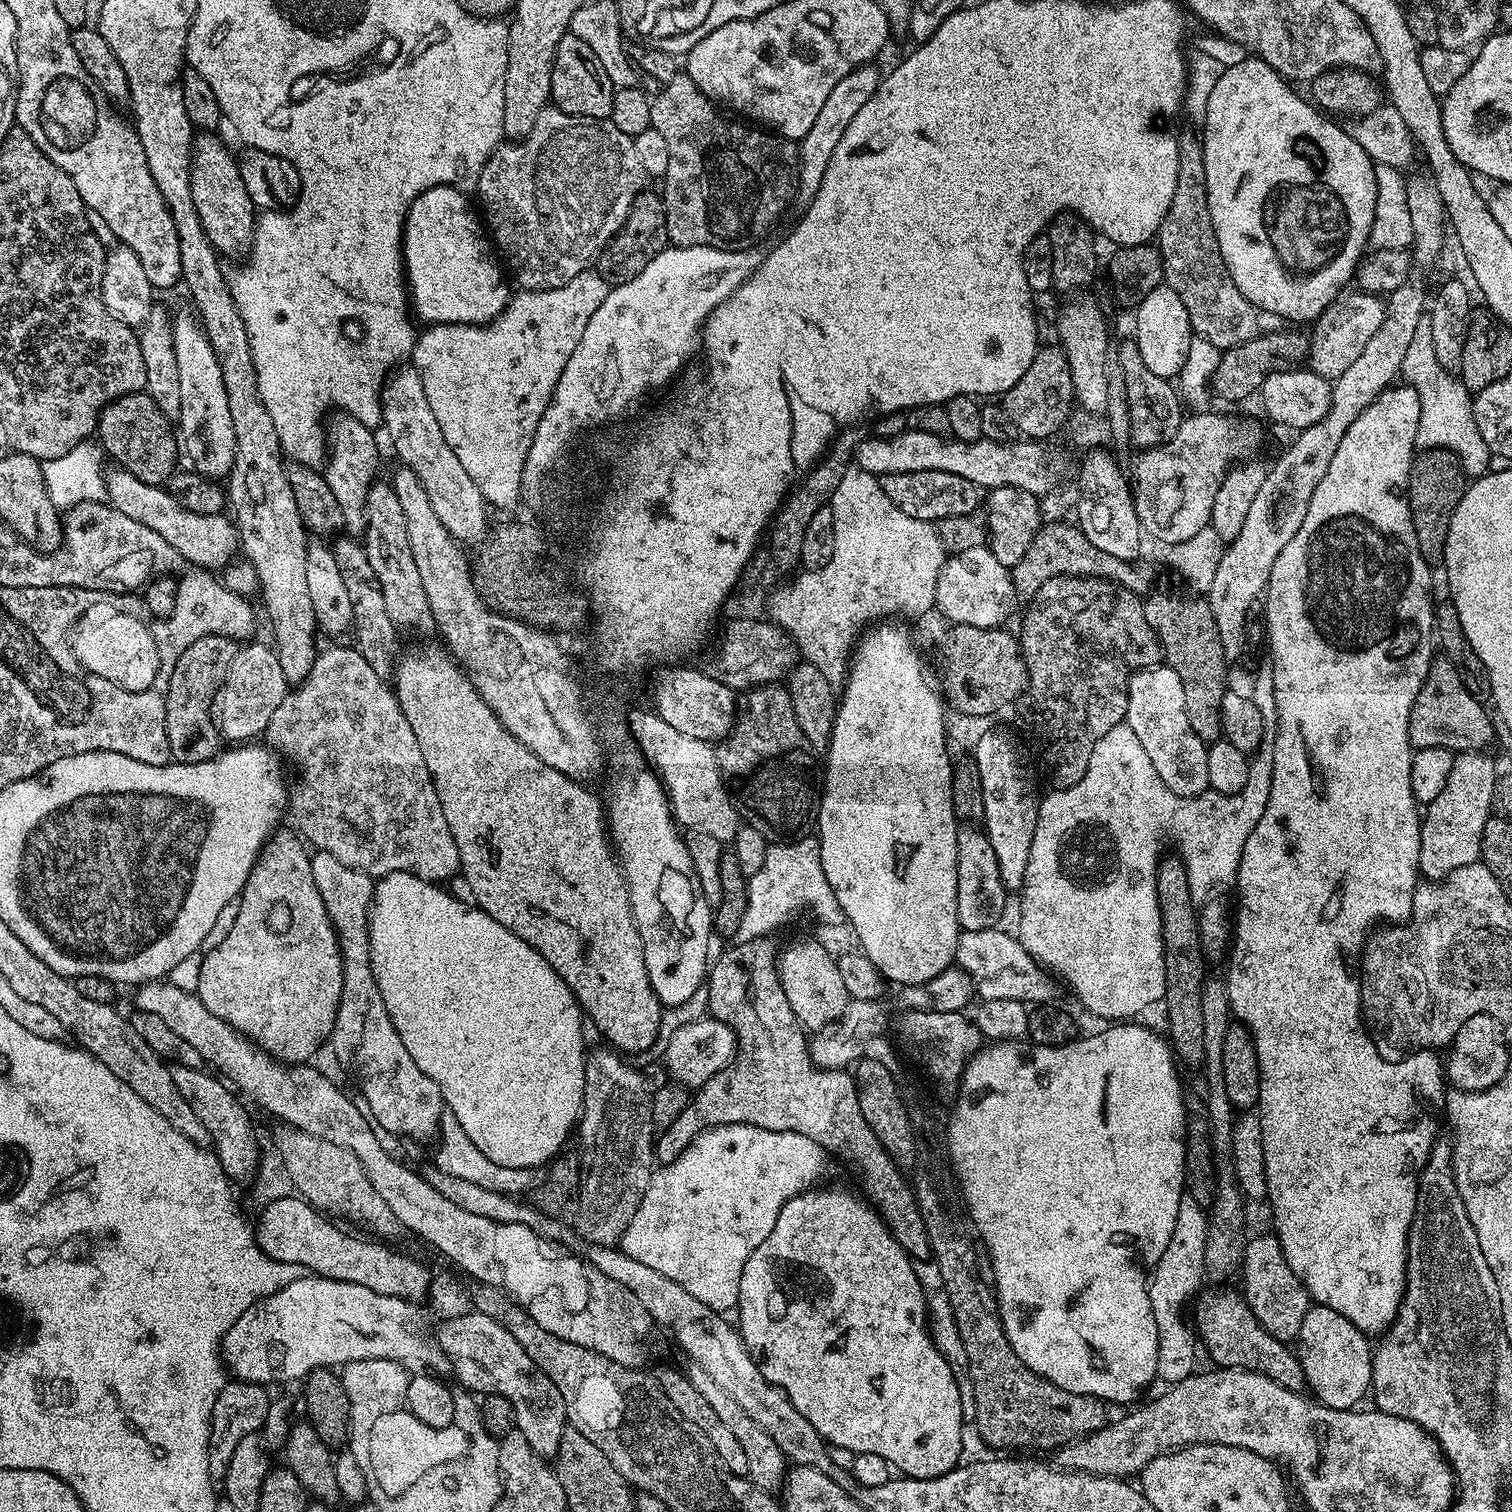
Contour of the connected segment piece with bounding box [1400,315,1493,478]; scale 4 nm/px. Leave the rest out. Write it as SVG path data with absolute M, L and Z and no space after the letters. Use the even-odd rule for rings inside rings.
M1424 315L1418 322L1418 327L1414 330L1414 338L1410 338L1410 347L1406 350L1406 358L1400 367L1400 376L1405 385L1414 389L1418 394L1418 402L1424 406L1424 412L1418 418L1417 449L1452 448L1454 442L1448 435L1451 434L1452 428L1460 428L1460 444L1464 448L1457 447L1455 453L1464 468L1465 477L1479 478L1485 475L1490 468L1488 460L1491 461L1493 455L1482 438L1482 430L1475 428L1476 423L1472 413L1473 393L1468 391L1459 375L1453 374L1442 366L1442 362L1438 362L1438 357L1434 354L1434 337L1430 331L1430 318L1427 315ZM1432 408L1440 412L1436 420L1432 420Z

